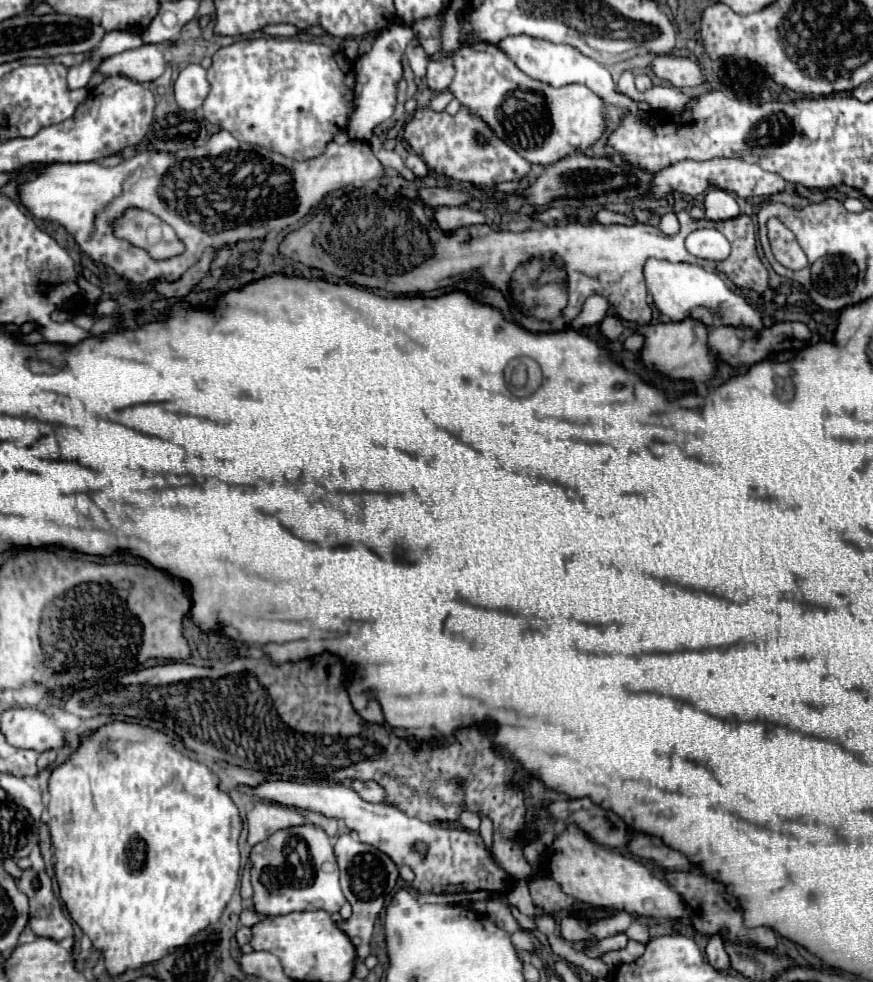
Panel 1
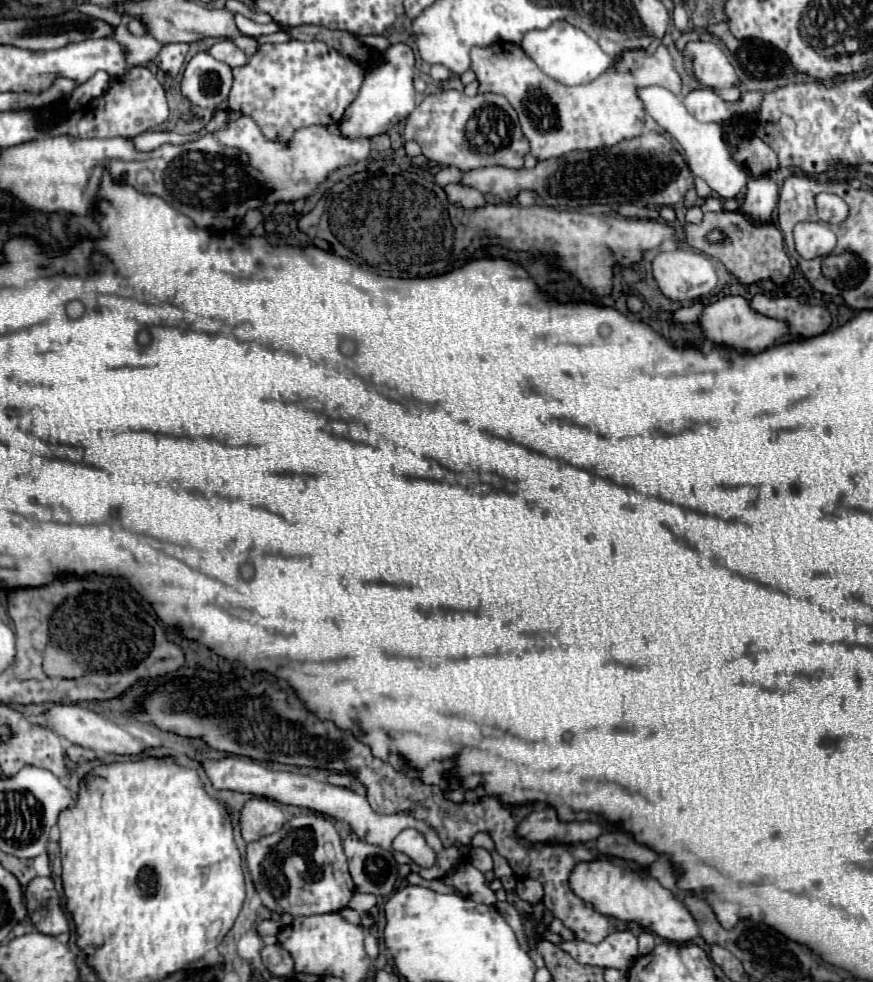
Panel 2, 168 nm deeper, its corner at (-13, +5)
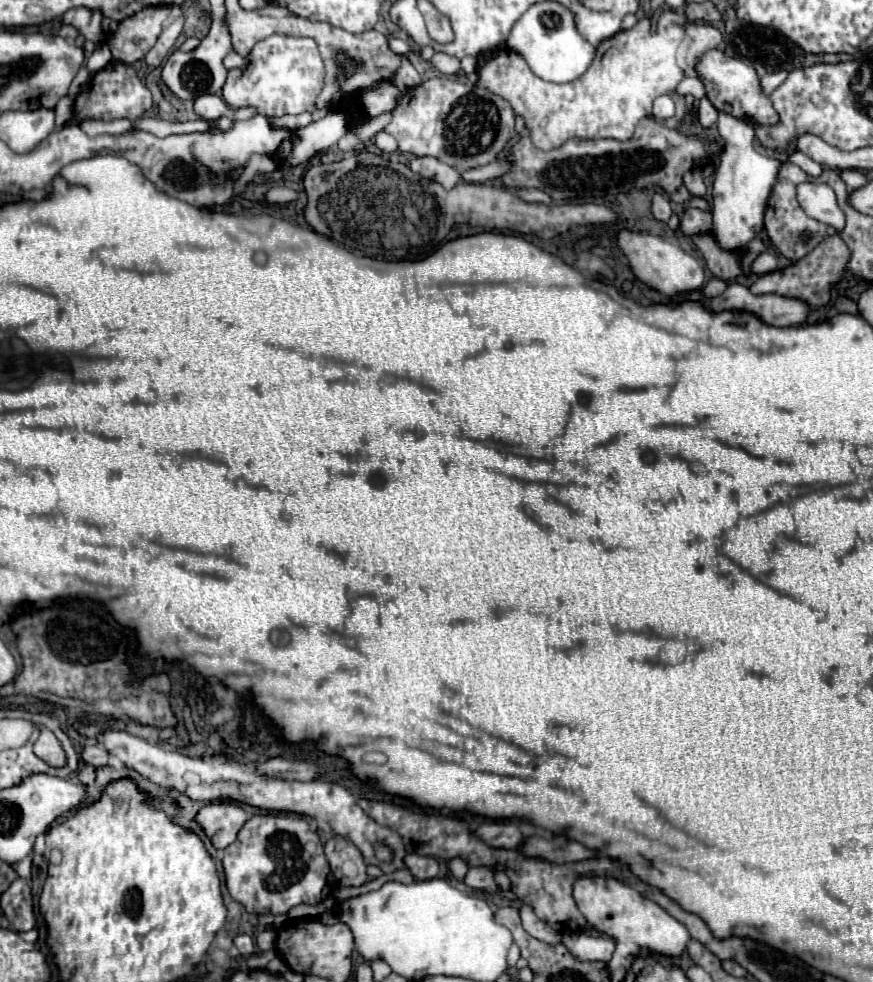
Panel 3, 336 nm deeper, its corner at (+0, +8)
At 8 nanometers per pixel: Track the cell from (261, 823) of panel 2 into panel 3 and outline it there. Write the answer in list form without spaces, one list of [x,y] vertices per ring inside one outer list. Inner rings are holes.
[[[208,803],[204,805],[194,821],[202,827],[204,835],[210,837],[214,849],[228,847],[234,839],[244,821],[248,819],[246,811],[238,803]]]

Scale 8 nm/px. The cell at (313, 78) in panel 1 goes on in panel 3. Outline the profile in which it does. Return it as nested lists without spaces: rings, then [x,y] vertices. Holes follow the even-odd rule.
[[[276,33],[256,43],[246,57],[244,69],[228,71],[222,95],[232,109],[256,107],[266,117],[282,117],[288,113],[298,115],[304,111],[314,111],[314,101],[322,91],[322,85],[324,63],[320,59],[316,41],[308,37],[286,37]]]

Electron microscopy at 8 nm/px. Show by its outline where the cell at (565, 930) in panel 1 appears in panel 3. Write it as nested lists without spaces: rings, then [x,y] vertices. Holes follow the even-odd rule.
[[[522,905],[522,907],[520,907],[520,919],[522,919],[524,929],[526,929],[534,939],[540,939],[540,941],[552,943],[552,945],[556,945],[556,943],[562,941],[562,933],[554,931],[548,923],[536,919],[536,915],[534,915],[534,911],[532,911],[530,905]]]

